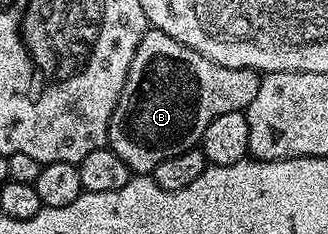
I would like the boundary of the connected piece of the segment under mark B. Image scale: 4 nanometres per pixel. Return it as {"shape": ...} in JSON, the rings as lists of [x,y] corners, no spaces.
{"shape":[[[149,29],[144,39],[136,45],[134,60],[130,60],[118,104],[110,116],[107,149],[114,151],[131,168],[133,175],[151,175],[152,169],[162,164],[162,160],[197,149],[200,138],[214,116],[223,116],[225,112],[247,111],[250,100],[254,100],[258,92],[260,79],[257,71],[226,68],[202,56],[202,52],[194,52],[194,48],[166,36],[161,30]]]}

